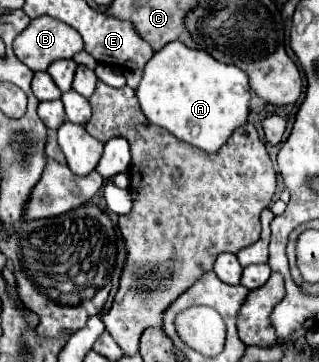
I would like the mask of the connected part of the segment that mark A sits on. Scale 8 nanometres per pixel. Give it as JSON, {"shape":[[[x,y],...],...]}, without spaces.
{"shape":[[[174,41],[154,53],[146,63],[136,97],[150,123],[168,129],[178,139],[206,153],[216,153],[236,129],[248,123],[252,95],[248,77],[242,69],[218,63],[208,53]]]}

